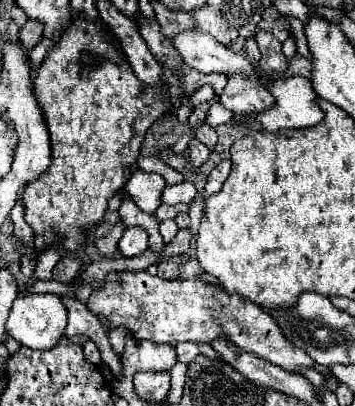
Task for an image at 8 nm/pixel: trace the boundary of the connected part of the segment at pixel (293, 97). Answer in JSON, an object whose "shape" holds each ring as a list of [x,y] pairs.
{"shape":[[[291,75],[285,79],[271,79],[265,83],[269,93],[275,97],[275,105],[271,109],[261,112],[255,116],[255,121],[267,131],[281,131],[281,129],[305,129],[305,127],[315,127],[317,123],[323,121],[325,111],[319,107],[317,99],[319,95],[315,93],[313,85],[309,85],[309,79],[301,75]]]}

